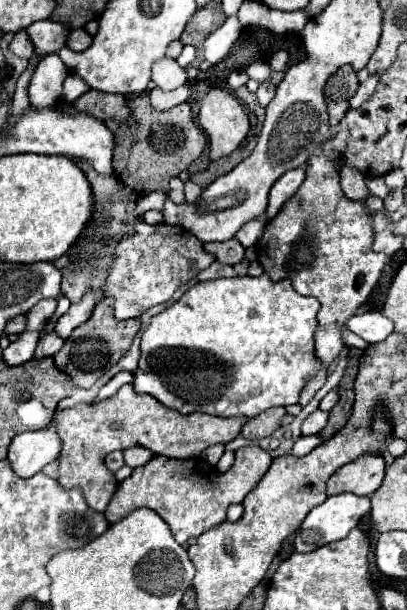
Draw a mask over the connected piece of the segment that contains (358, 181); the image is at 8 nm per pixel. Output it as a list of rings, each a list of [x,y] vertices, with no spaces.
[[[342,166],[340,170],[340,186],[350,200],[366,200],[370,196],[370,190],[366,186],[366,176],[350,166]]]

